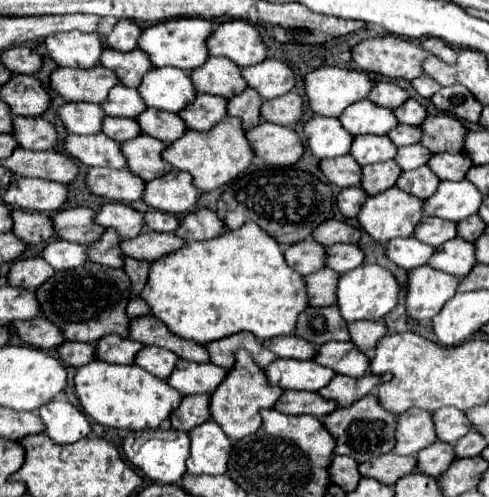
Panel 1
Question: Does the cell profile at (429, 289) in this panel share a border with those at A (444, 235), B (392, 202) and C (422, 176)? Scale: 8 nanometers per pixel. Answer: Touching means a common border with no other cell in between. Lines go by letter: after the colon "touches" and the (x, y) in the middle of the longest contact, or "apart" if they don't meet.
A: apart
B: apart
C: apart

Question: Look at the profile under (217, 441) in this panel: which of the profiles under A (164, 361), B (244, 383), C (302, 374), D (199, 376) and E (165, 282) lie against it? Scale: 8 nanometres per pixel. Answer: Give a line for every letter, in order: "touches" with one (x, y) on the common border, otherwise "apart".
A: apart
B: touches (222, 430)
C: apart
D: apart
E: apart

